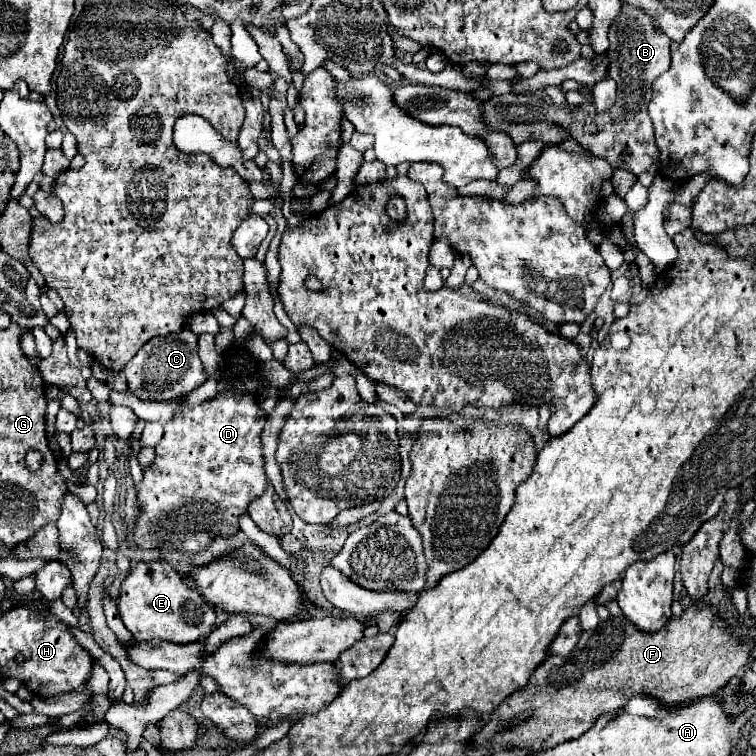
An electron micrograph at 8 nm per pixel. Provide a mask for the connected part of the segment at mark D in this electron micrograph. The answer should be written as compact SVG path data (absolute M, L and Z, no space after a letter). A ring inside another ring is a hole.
M221 392L197 408L177 412L165 424L163 440L155 448L155 464L145 470L143 482L135 484L143 510L135 528L135 544L163 552L199 552L211 538L235 534L237 516L247 510L251 498L265 490L259 438L263 424L255 394Z

